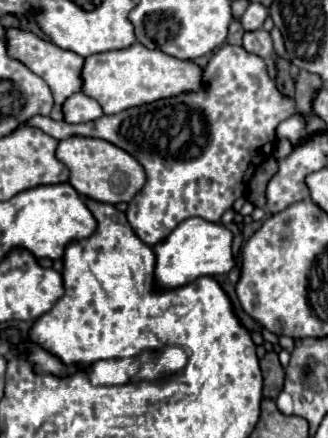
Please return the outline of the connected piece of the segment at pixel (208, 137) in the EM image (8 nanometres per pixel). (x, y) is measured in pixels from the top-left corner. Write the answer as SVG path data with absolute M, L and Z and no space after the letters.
M222 46L216 54L212 54L208 66L204 68L204 88L196 94L180 94L176 98L158 100L146 106L128 108L114 116L102 116L94 122L86 124L68 124L56 122L50 116L32 116L26 126L40 128L56 140L66 140L70 136L84 138L102 138L124 152L132 154L146 170L146 186L132 198L128 204L126 216L136 232L136 236L148 246L164 240L182 220L198 216L210 222L220 222L222 214L232 208L234 200L246 194L246 188L258 168L264 162L266 148L274 148L276 128L280 122L296 114L294 98L282 94L276 88L276 82L268 74L268 64L264 58L246 52L242 46Z

